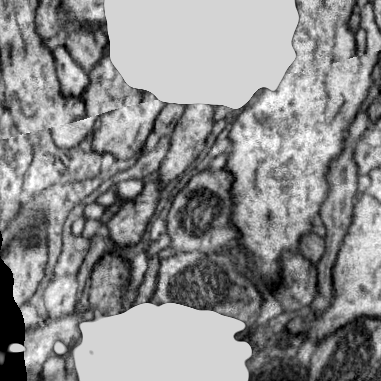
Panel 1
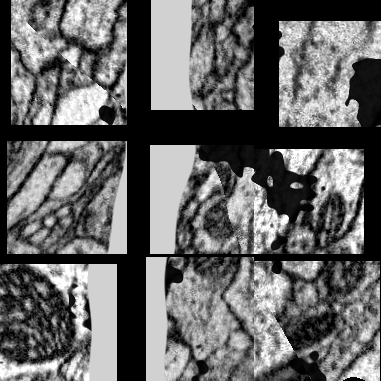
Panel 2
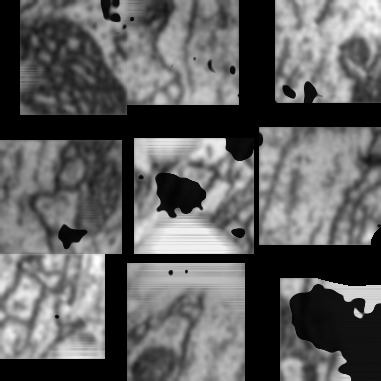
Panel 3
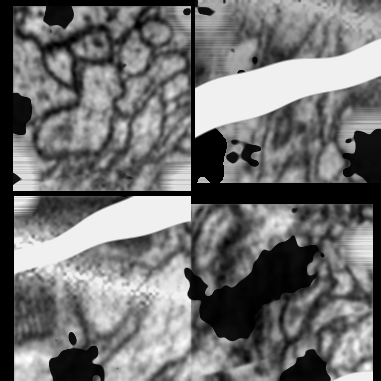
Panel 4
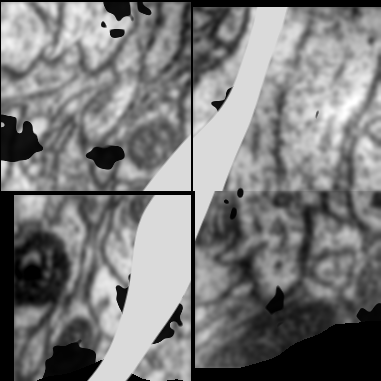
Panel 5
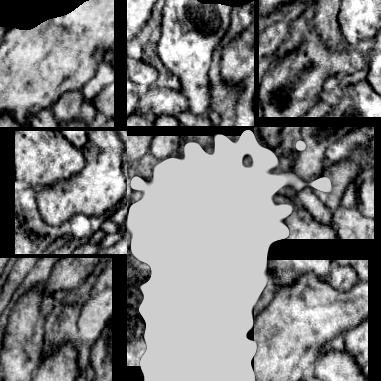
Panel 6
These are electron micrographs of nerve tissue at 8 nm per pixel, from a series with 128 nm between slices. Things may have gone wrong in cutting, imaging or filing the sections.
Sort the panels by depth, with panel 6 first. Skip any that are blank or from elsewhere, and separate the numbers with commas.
6, 4, 1, 5, 2, 3

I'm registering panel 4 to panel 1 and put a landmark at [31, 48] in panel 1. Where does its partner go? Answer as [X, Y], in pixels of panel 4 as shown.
[20, 10]

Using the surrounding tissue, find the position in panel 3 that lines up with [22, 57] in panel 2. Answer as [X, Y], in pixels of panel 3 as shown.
[318, 367]

